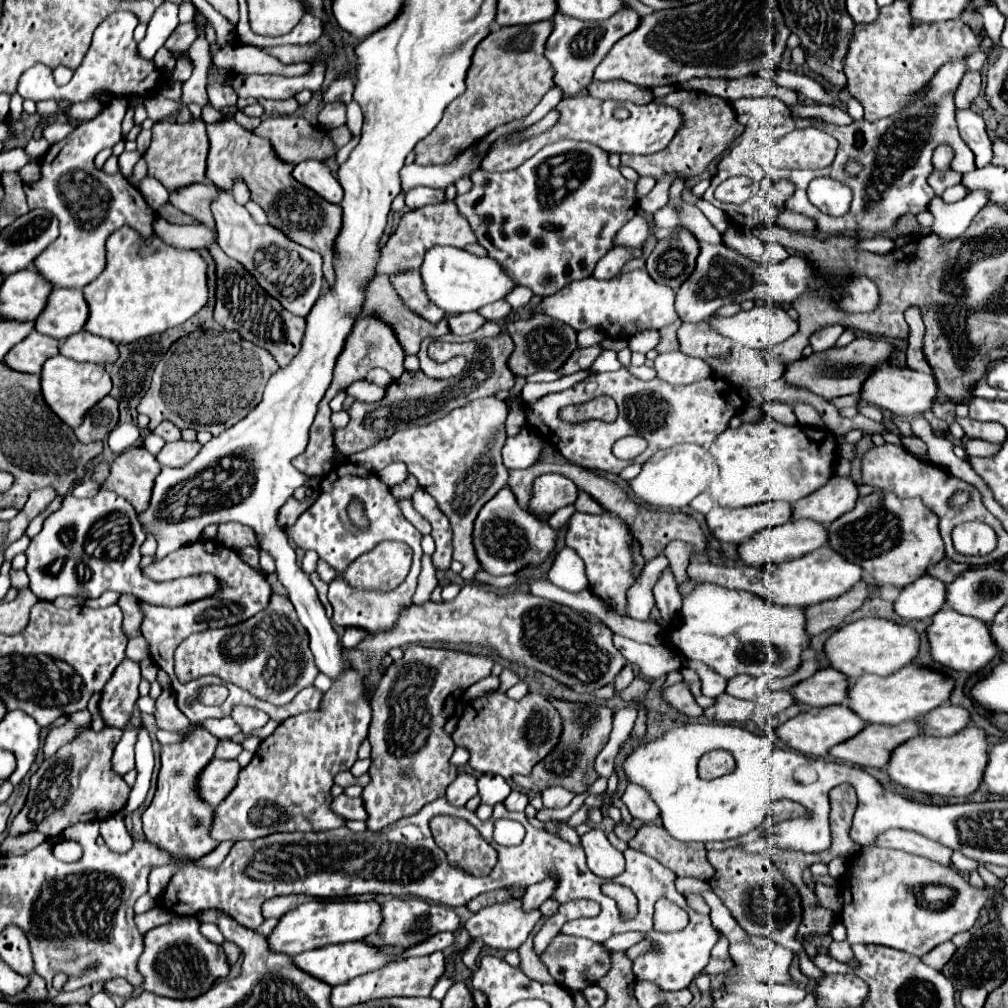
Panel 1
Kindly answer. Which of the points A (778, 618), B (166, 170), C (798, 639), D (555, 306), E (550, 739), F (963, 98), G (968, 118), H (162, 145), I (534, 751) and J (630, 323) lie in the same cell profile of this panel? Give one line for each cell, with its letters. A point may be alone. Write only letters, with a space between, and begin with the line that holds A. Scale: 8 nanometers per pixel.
A C
B H
D J
E I
F
G

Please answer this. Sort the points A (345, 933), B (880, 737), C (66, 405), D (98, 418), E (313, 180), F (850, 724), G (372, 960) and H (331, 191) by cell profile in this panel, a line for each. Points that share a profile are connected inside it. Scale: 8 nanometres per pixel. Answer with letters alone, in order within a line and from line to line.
A
B
C
D
E H
F
G

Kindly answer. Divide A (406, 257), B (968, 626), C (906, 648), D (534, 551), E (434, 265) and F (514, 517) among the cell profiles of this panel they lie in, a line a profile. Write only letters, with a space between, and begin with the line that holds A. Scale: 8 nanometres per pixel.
A
B
C
D F
E

